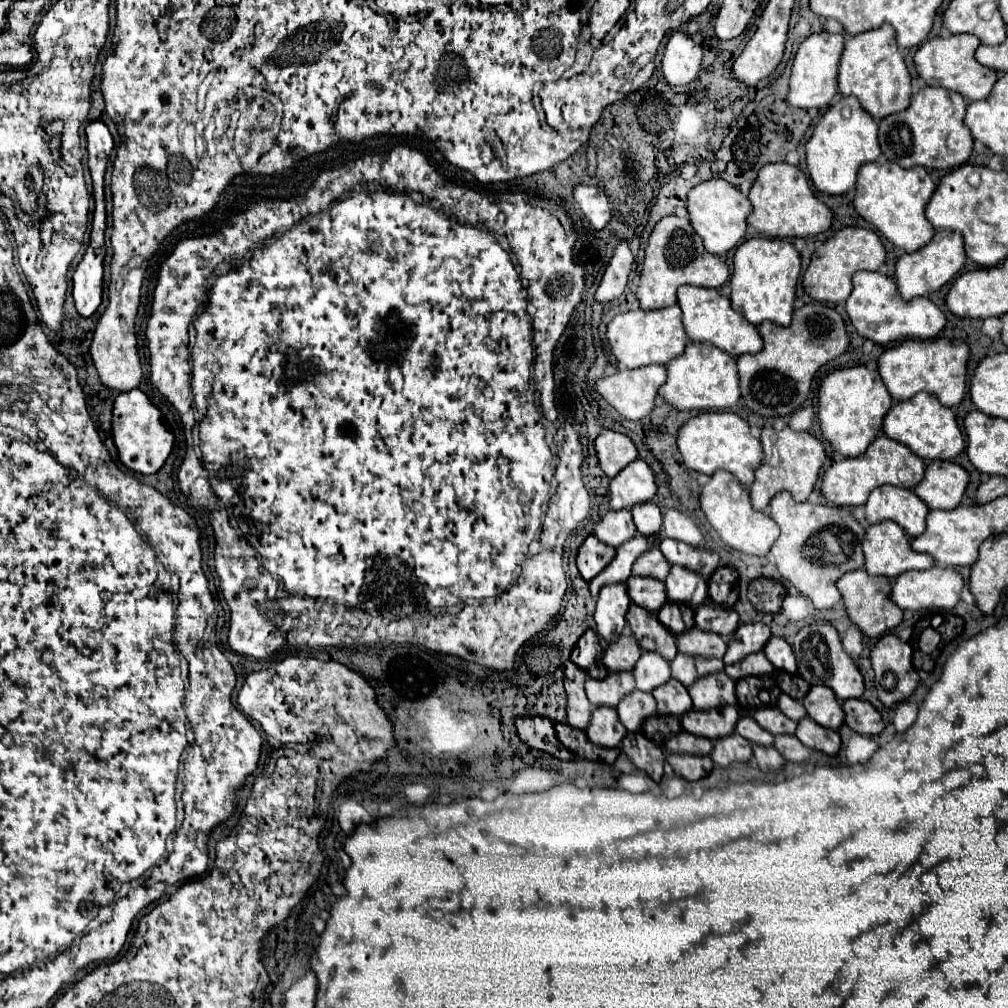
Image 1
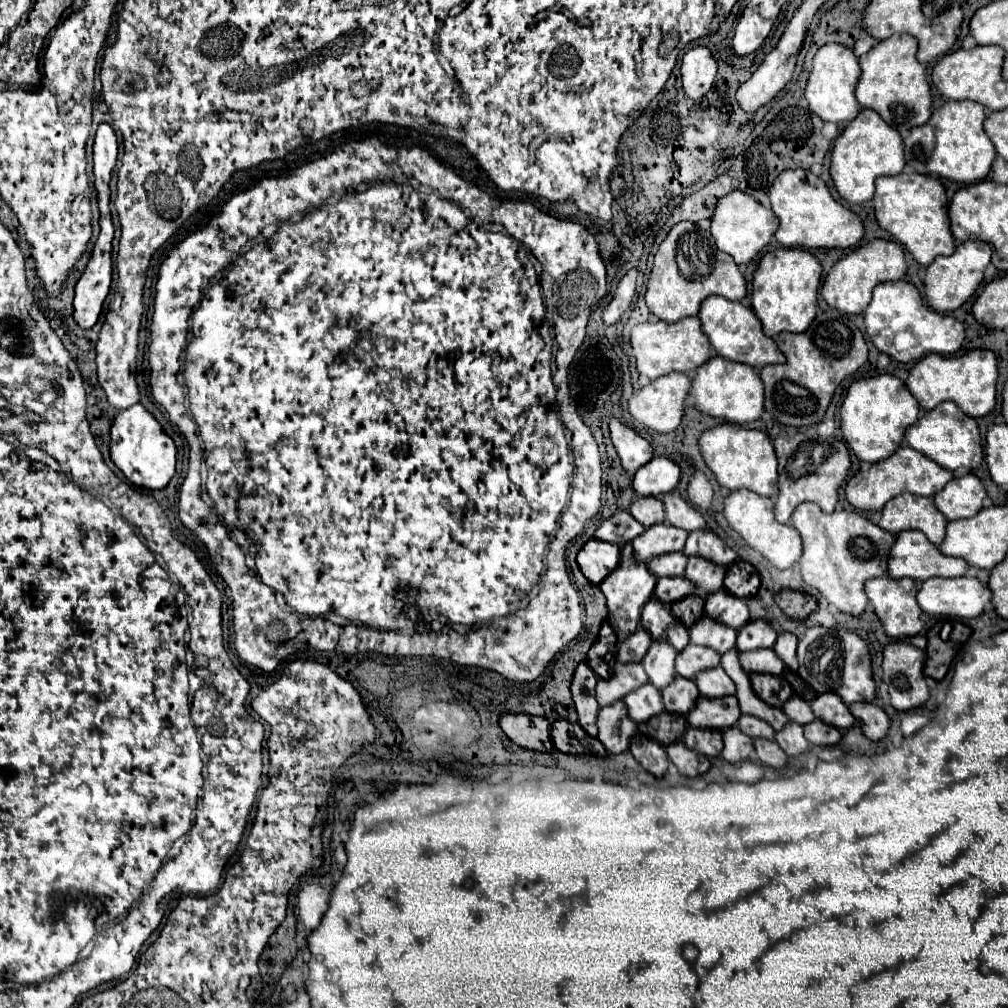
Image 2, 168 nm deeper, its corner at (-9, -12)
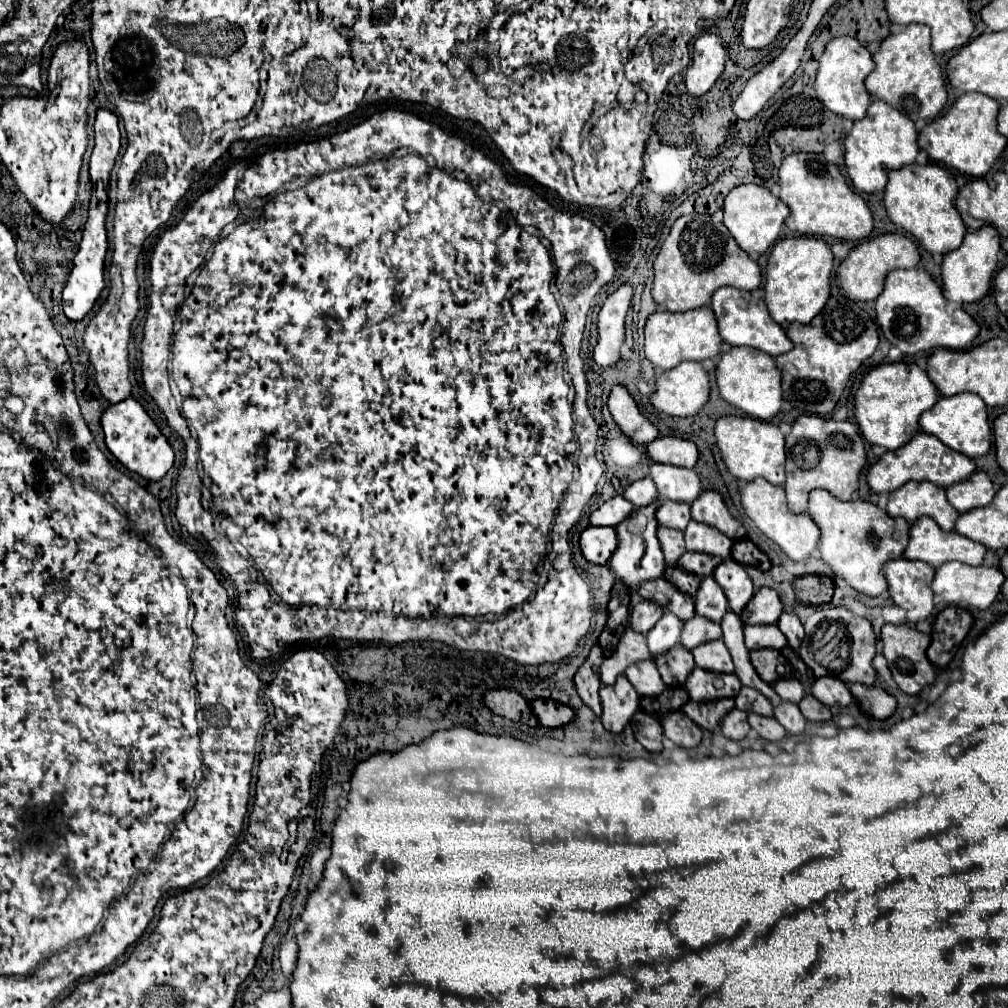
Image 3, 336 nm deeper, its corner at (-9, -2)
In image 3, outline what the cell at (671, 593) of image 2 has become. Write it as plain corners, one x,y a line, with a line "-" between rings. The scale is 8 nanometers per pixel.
684,552
684,556
678,560
678,566
682,566
686,572
708,576
714,572
714,568
720,564
718,556
702,556
696,552

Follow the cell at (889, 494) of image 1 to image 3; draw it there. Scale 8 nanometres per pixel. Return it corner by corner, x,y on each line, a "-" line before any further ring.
906,482
890,494
886,512
894,518
902,516
908,522
930,516
944,532
952,532
954,522
960,516
960,512
948,502
946,490
932,482

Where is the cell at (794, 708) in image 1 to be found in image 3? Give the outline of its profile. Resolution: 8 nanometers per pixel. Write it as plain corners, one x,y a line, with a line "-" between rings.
790,678
790,680
778,680
778,682
772,684
772,686
774,686
776,694
778,694
782,700
794,702
794,704
798,704
798,702
804,698
804,694
806,694
804,686
802,686
796,678

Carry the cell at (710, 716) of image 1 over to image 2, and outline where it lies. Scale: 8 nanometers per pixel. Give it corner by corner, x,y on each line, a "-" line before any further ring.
734,696
718,700
698,698
694,710
688,714
688,724
708,730
726,730
734,726
738,718
740,718
740,708

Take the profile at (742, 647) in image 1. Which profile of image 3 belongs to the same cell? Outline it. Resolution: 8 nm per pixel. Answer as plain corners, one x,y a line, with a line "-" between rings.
760,588
742,610
744,624
776,624
782,614
782,600
776,590

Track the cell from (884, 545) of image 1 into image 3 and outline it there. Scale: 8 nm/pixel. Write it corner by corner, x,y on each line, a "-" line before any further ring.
926,516
912,524
910,542
904,552
910,560
922,560
930,566
938,568
946,562
958,560
970,566
978,566
984,562
988,548
970,538
962,538
958,532
942,532
938,524

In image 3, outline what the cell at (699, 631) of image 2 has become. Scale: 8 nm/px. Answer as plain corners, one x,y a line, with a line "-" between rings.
712,574
702,578
694,600
696,600
696,614
706,616
706,618
710,618
714,622
720,622
722,616
728,610
726,596
724,596
720,584
714,580

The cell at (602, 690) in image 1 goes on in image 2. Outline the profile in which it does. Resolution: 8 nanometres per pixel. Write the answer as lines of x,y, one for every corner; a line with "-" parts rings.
618,664
614,668
614,676
610,680
598,680
596,684
596,700
600,706
610,706
618,700
624,700
630,690
638,690
638,686
646,684
646,672
642,664

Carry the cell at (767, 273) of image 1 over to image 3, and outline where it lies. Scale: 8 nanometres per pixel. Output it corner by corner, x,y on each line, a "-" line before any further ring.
784,238
780,240
770,254
768,270
766,270
766,306
774,320
788,328
792,322
810,322
830,298
830,284
832,284
832,268
834,268
834,254
830,246
822,238

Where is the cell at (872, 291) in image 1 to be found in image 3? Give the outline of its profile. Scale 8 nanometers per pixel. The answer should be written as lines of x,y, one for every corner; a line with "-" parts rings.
924,268
890,272
884,292
876,300
876,316
886,340
898,346
904,354
918,354
936,348
964,350
980,332
978,324
968,312
964,312
960,306
952,306
942,296
942,288

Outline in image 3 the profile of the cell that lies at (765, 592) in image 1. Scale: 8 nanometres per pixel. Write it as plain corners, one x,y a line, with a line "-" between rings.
808,574
808,576
796,578
796,582
794,582
798,600
808,606
818,606
818,604
830,602
834,596
834,588
836,586
834,586
832,578
822,576
822,574

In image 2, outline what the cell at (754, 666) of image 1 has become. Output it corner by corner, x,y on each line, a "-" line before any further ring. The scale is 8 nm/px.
752,650
752,652
742,652
740,654
740,664
746,674
774,674
780,676
784,672
782,660
774,654
774,650

